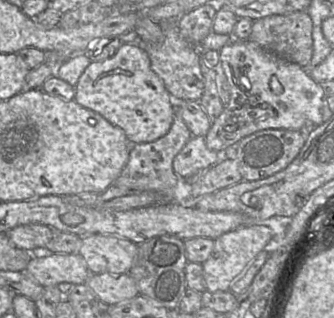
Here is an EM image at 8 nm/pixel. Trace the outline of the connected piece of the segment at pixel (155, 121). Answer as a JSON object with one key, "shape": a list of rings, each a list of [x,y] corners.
{"shape":[[[122,43],[112,57],[91,61],[75,86],[74,100],[121,128],[131,145],[163,137],[170,130],[176,112],[176,101],[152,70],[146,51],[137,44]]]}

